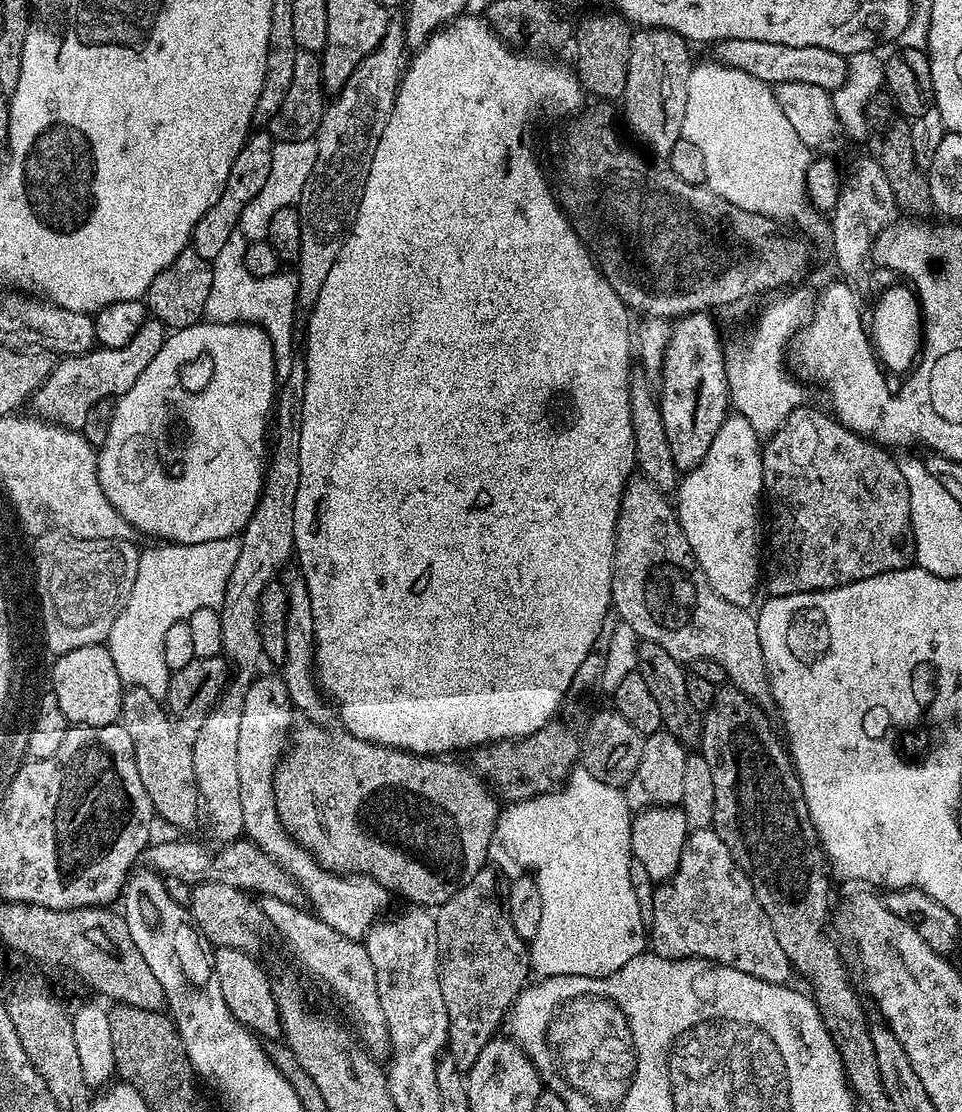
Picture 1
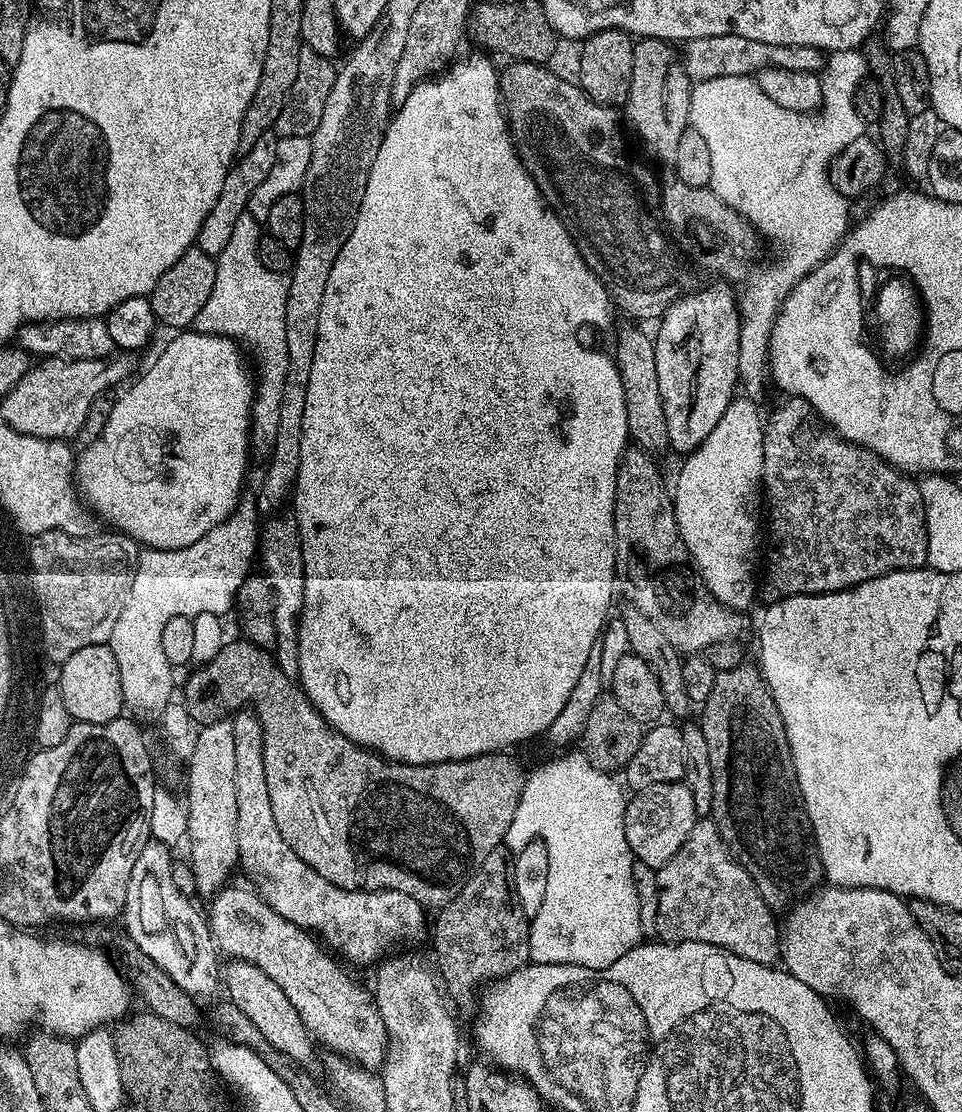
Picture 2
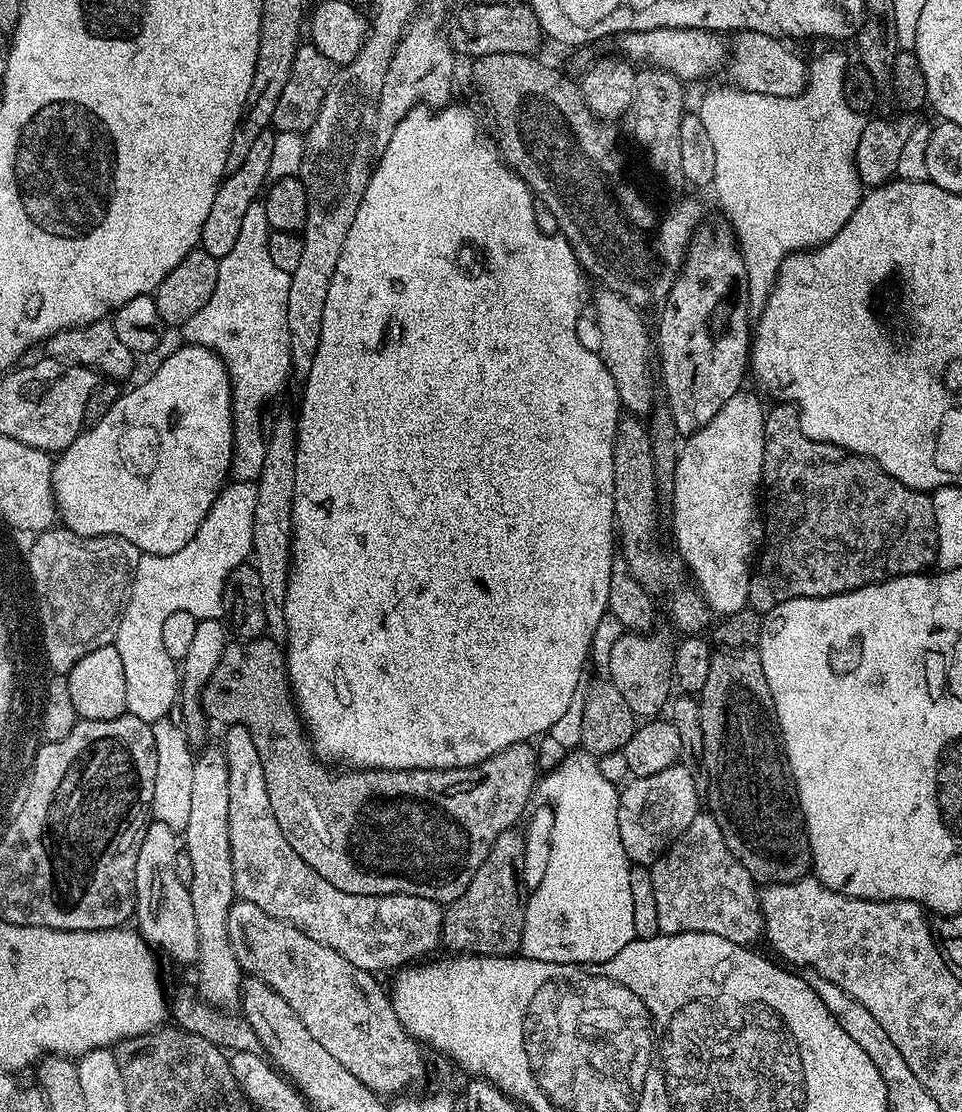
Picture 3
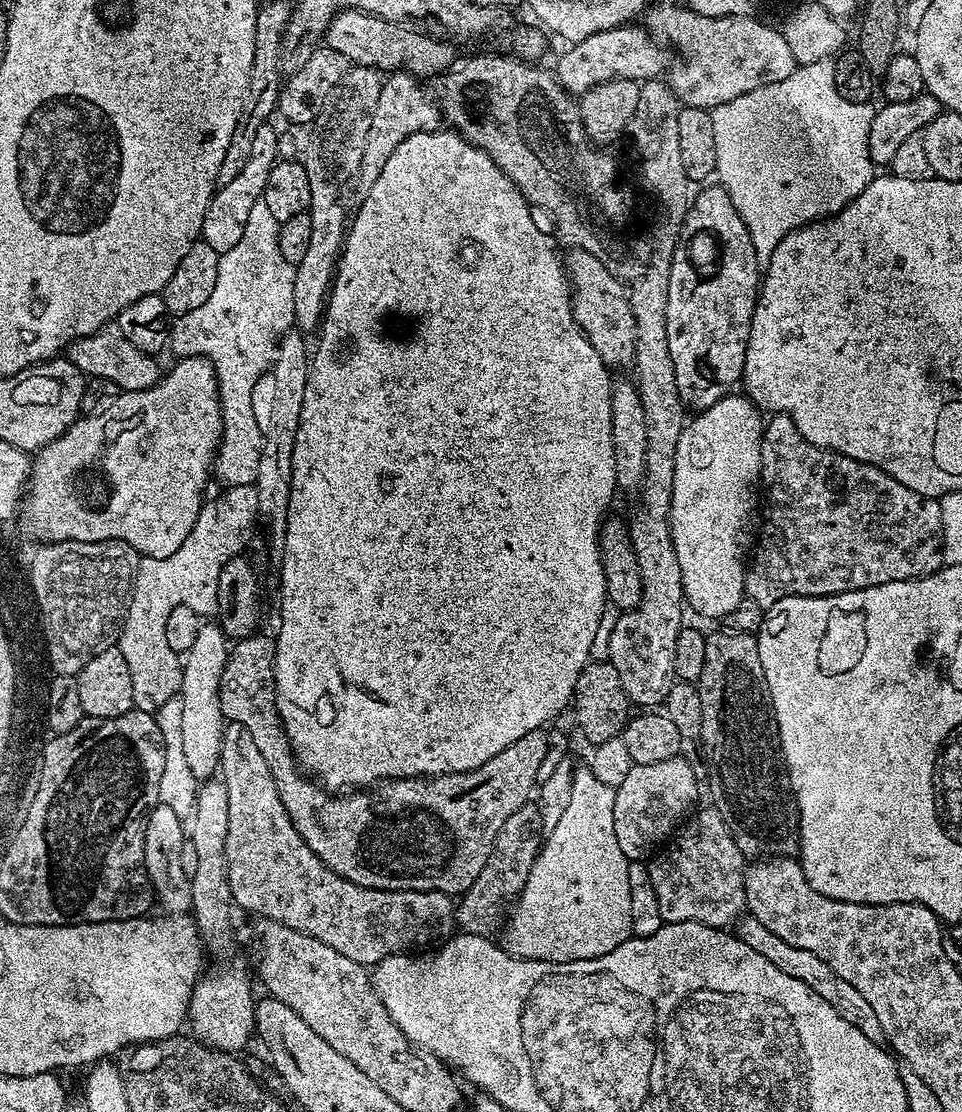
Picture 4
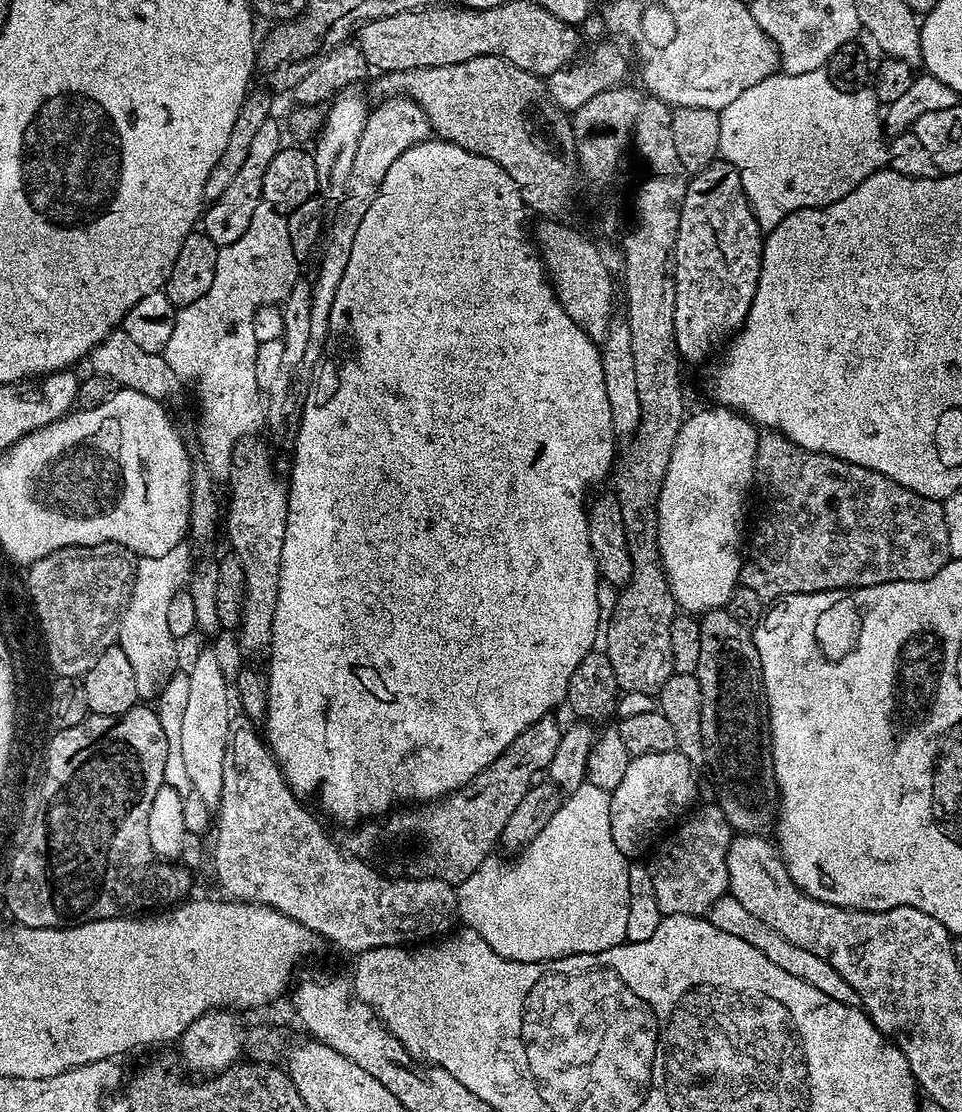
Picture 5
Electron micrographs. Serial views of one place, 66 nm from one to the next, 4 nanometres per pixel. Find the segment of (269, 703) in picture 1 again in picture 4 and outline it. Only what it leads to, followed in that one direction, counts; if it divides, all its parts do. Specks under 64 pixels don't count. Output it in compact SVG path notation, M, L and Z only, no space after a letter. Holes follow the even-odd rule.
M225 723L224 733L222 734L222 750L220 751L220 767L219 775L222 777L226 786L226 803L229 811L229 825L226 826L226 844L224 846L224 858L228 867L228 881L230 882L230 894L232 895L232 903L237 909L245 908L248 912L260 916L265 921L273 924L285 924L294 930L304 932L307 936L318 938L318 942L326 942L326 946L334 946L334 950L338 950L338 954L346 954L346 958L354 958L354 962L365 966L375 966L380 963L382 958L387 956L398 956L401 954L412 954L417 950L428 950L433 946L439 945L441 942L453 935L456 923L456 904L453 897L447 896L444 892L436 892L435 890L374 890L373 888L363 888L354 882L350 882L346 878L342 878L338 874L334 874L334 870L327 868L324 863L310 850L310 846L306 846L306 842L298 834L298 830L292 825L292 819L286 814L282 798L278 798L278 790L274 786L274 778L270 778L270 769L266 767L266 761L262 759L262 753L258 750L258 746L254 746L254 738L250 734L250 730L246 730L246 726L238 726L237 724Z

